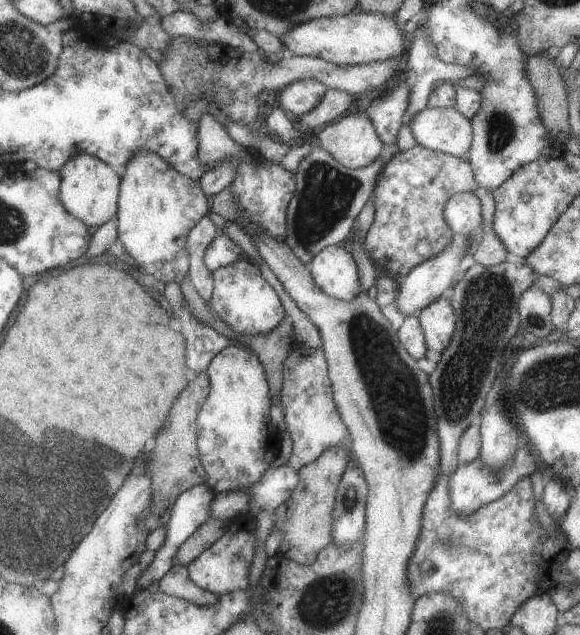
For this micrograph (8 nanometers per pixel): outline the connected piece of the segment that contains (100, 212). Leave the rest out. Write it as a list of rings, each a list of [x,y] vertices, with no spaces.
[[[89,154],[71,159],[60,170],[62,176],[61,201],[71,215],[81,219],[90,229],[97,229],[118,215],[122,172]]]

